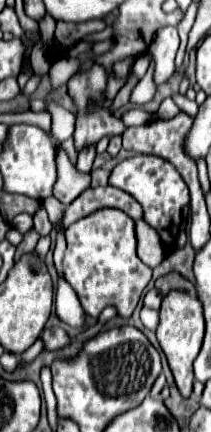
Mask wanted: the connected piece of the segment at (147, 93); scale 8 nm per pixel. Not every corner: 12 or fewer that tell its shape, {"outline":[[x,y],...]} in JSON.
{"outline":[[148,73],[136,83],[130,93],[132,105],[144,105],[154,97],[156,85]]}

